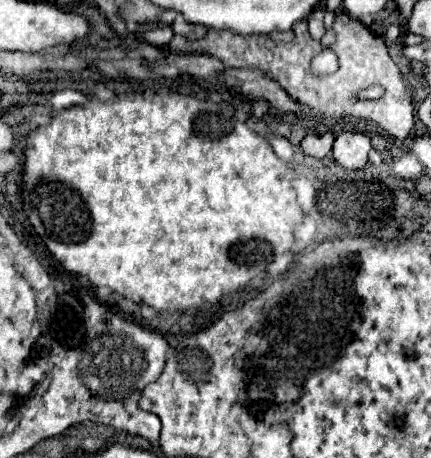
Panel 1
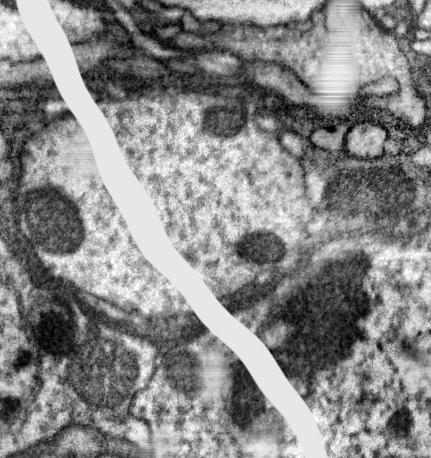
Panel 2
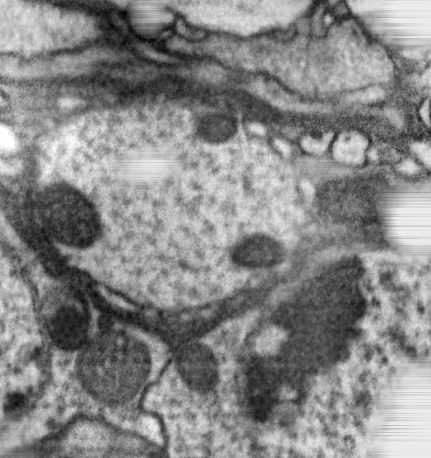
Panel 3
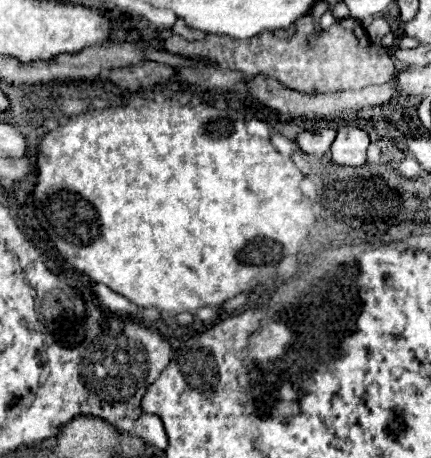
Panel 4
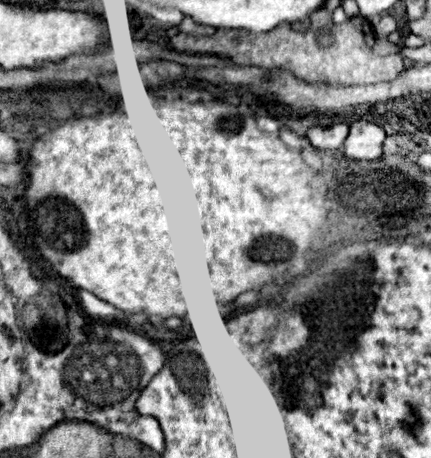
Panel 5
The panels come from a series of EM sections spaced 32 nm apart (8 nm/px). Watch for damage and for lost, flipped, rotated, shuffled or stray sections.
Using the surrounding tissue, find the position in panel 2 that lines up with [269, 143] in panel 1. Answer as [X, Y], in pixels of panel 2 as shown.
[278, 138]

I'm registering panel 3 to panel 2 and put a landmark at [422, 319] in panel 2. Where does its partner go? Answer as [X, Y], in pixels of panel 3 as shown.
[420, 320]

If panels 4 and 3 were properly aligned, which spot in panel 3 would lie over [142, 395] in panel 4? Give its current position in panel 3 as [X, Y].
[142, 395]

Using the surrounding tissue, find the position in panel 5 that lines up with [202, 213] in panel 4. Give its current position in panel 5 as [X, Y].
[213, 209]

